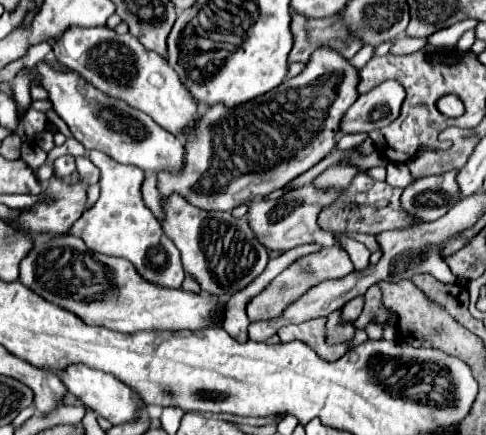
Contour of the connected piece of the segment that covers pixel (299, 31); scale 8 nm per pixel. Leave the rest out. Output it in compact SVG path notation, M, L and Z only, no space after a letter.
M293 16L293 50L289 52L289 62L309 62L311 54L325 46L333 48L345 60L351 60L363 44L359 44L359 40L349 40L337 18L339 16L331 16L327 20L307 20L303 16Z

